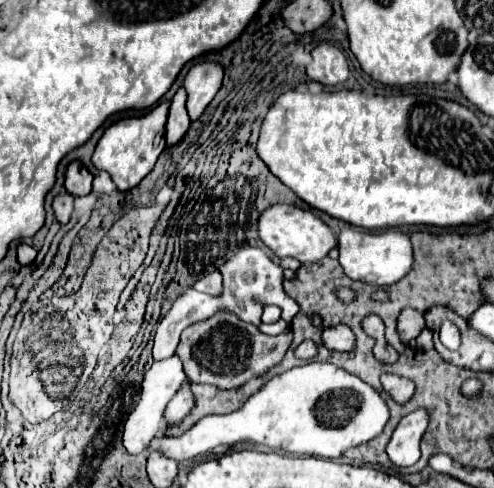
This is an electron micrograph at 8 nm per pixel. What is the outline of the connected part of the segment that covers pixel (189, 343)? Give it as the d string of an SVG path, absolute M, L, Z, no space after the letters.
M216 312L214 316L200 320L198 324L190 324L182 332L176 354L184 362L184 372L190 382L212 384L222 390L232 390L280 364L290 344L292 332L266 336L258 330L258 326L238 320L238 316L234 316L232 312Z

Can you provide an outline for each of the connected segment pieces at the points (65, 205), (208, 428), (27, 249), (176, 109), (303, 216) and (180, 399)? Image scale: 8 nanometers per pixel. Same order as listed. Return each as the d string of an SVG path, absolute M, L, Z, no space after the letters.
M68 192L58 194L58 196L54 198L52 208L54 208L54 216L56 216L56 220L58 220L60 224L68 224L70 214L72 214L72 208L74 208L72 202L74 202L74 198L72 198Z
M308 362L272 376L240 410L226 416L206 416L180 438L154 438L148 450L160 450L182 462L210 452L216 446L246 442L250 446L264 444L290 454L336 460L342 458L348 448L362 446L376 438L384 430L388 418L390 408L386 400L370 384L334 364Z
M20 244L20 246L18 246L18 262L20 262L22 266L32 264L34 258L36 258L36 250L34 250L32 246L28 246L28 244Z
M180 86L172 98L170 112L168 112L168 124L166 124L168 146L180 142L182 136L188 132L188 126L190 126L190 116L186 112L186 90L184 86Z
M274 204L266 208L266 212L262 212L262 216L258 218L258 236L278 258L290 256L300 260L302 264L322 260L330 252L330 248L338 244L332 236L332 230L316 214L292 204Z
M184 382L182 388L176 392L176 396L166 406L164 426L176 426L176 424L180 424L192 412L194 404L196 404L196 400L194 400L194 394L190 390L190 382Z

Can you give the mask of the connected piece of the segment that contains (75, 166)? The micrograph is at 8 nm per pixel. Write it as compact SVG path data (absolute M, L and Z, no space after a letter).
M70 162L66 168L66 190L74 196L86 196L92 190L92 174L82 162Z

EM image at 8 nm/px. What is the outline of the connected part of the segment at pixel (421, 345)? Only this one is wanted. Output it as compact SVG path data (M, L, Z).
M424 328L424 330L420 332L420 336L416 338L416 348L418 348L418 350L432 350L432 348L434 348L430 328Z

